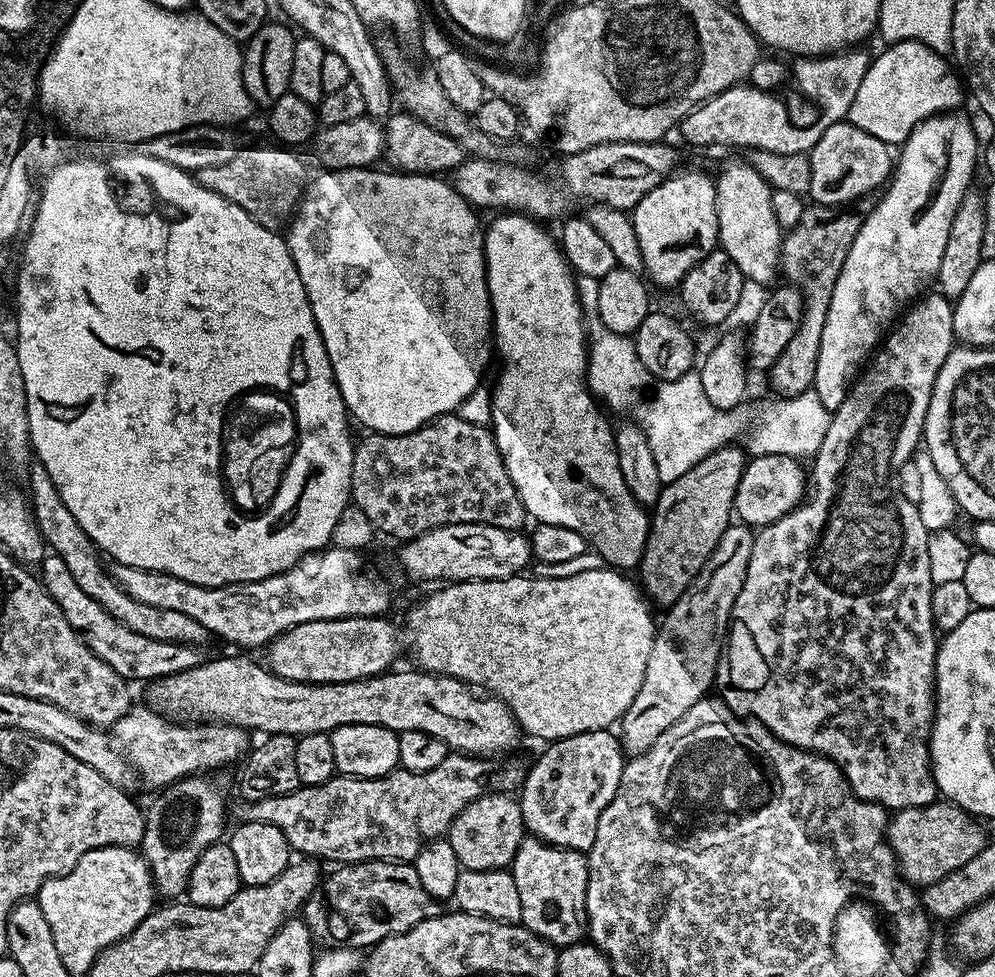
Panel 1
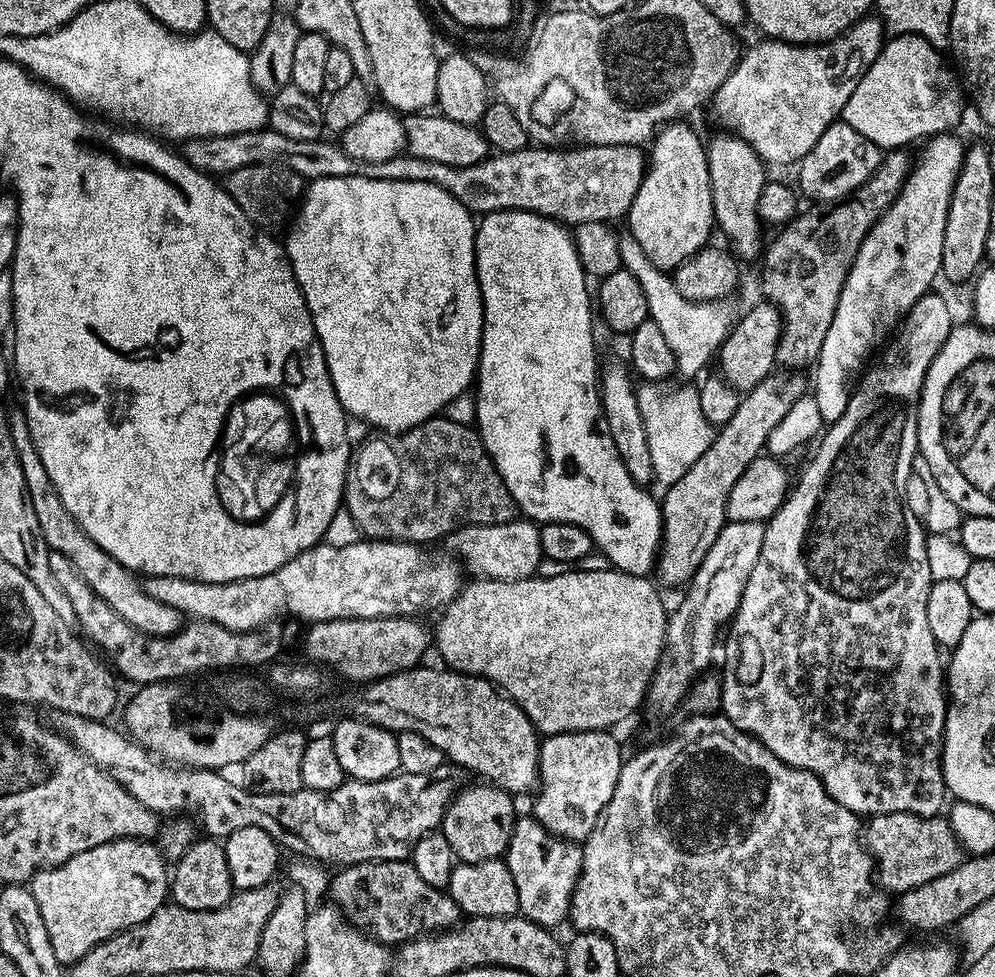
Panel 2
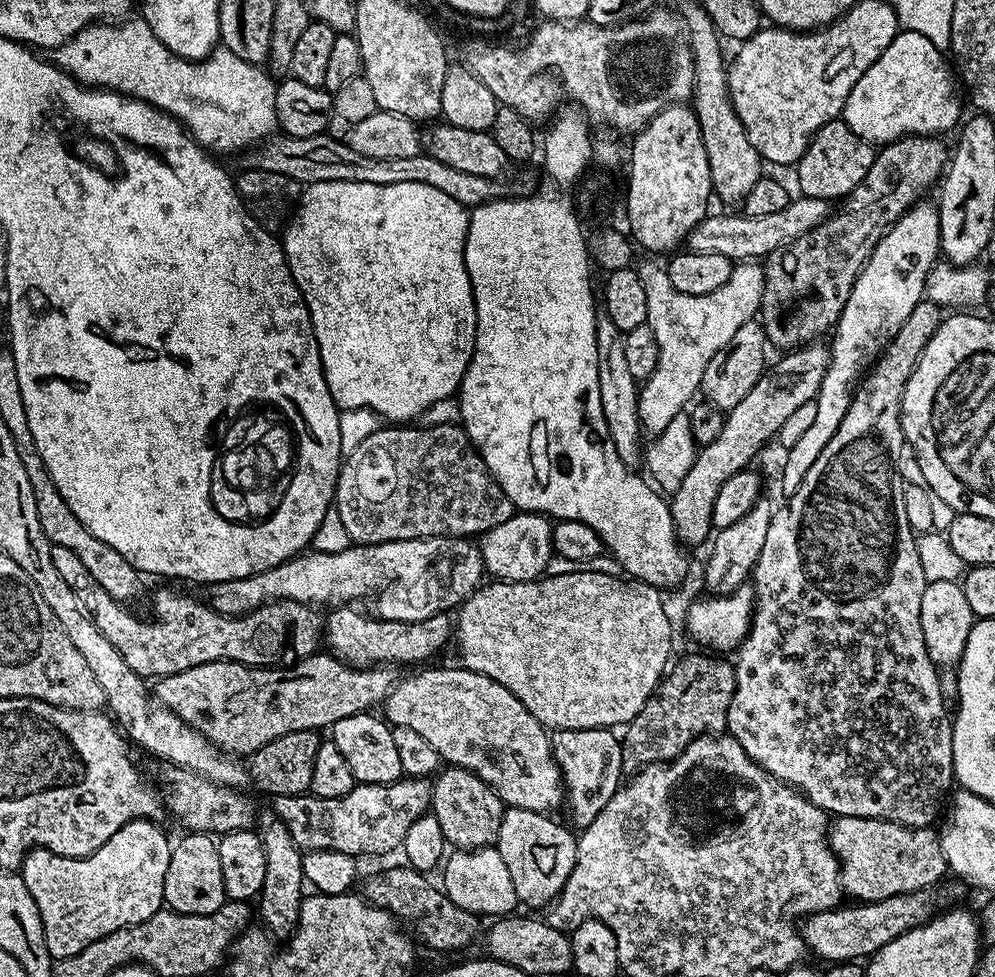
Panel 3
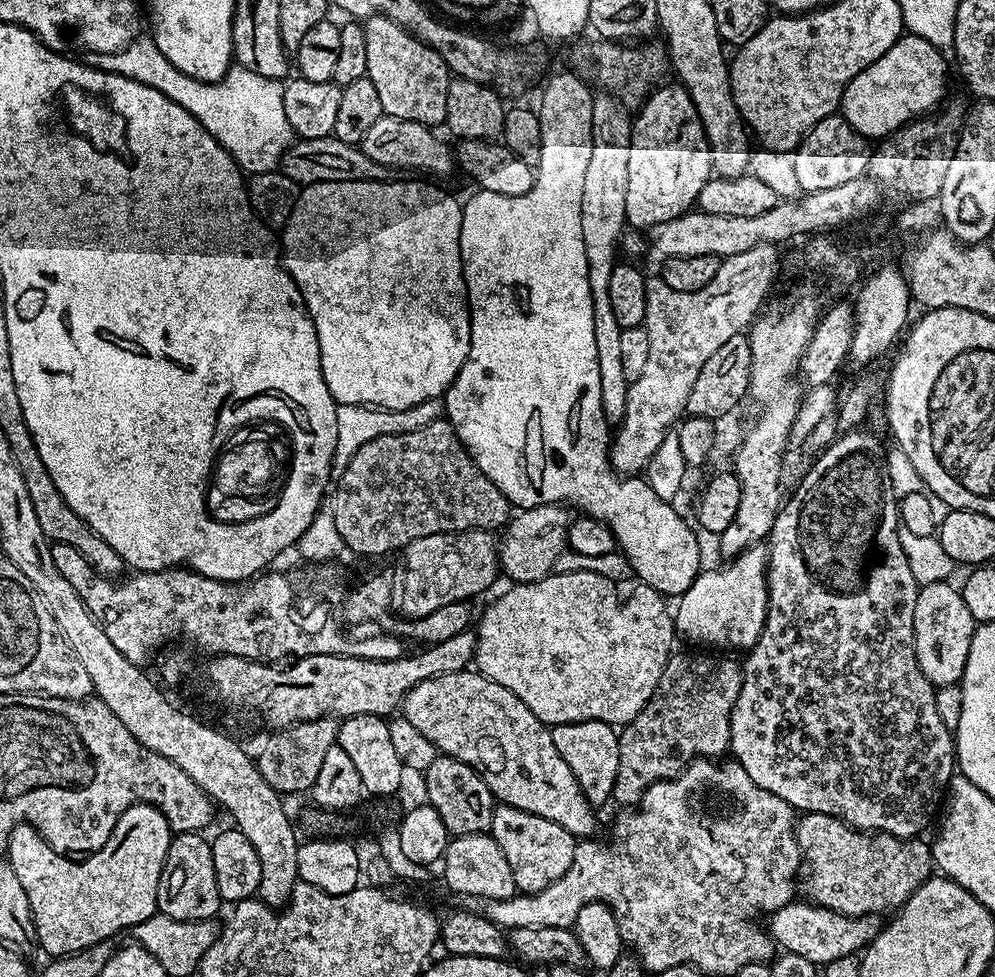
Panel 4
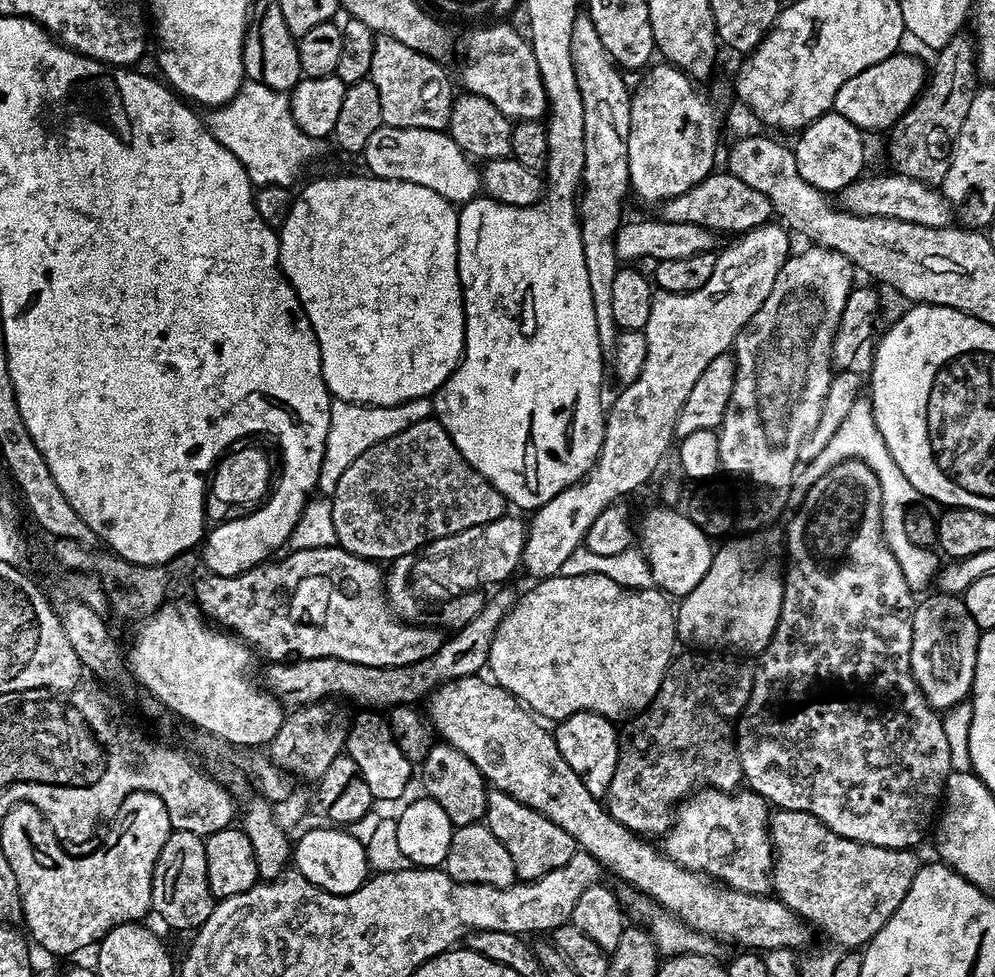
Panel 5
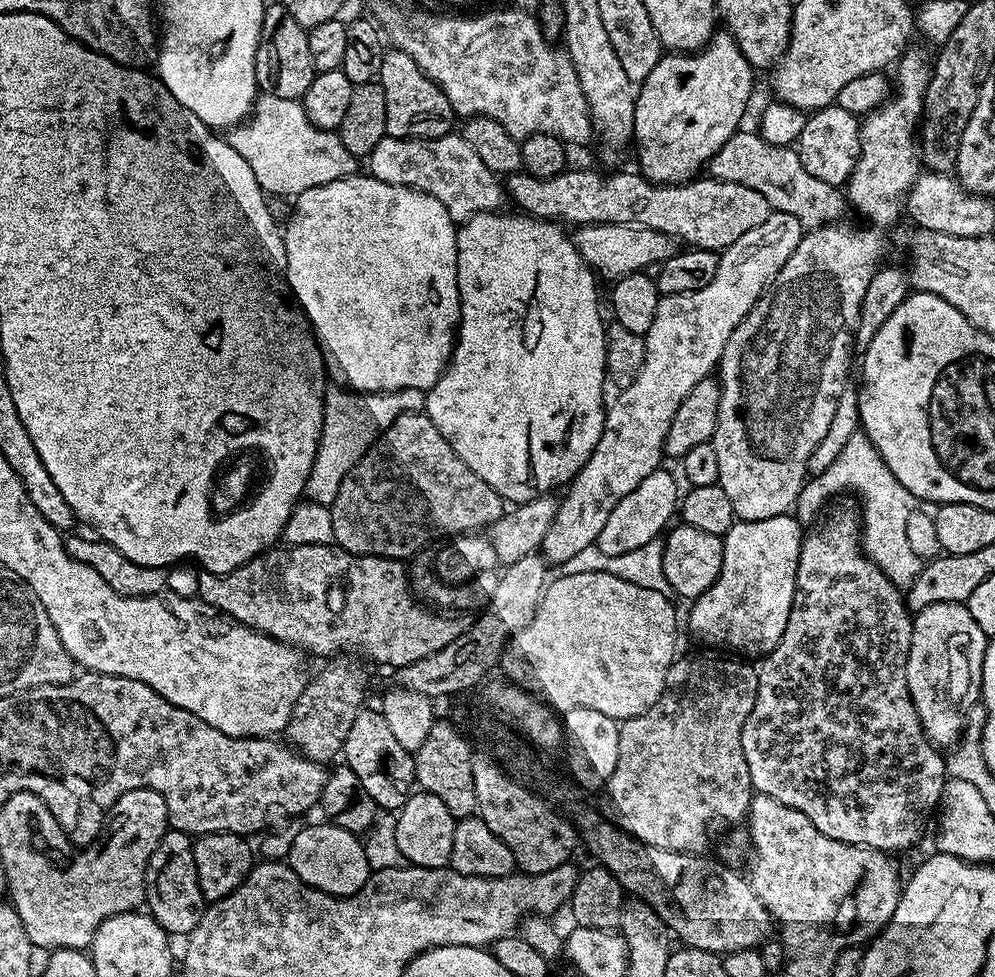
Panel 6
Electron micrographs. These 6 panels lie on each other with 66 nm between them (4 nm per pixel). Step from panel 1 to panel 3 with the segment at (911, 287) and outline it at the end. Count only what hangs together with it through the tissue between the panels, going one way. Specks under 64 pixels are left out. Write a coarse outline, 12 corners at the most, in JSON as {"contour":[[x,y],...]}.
{"contour":[[909,208],[874,246],[832,336],[814,423],[786,452],[802,486],[858,381],[925,299],[939,211]]}

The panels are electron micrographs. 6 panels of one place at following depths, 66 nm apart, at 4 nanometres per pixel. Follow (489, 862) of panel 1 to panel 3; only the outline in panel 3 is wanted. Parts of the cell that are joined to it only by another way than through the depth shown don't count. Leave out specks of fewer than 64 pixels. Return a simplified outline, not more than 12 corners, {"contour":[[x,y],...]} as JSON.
{"contour":[[465,768],[432,784],[431,815],[456,850],[493,847],[505,807]]}

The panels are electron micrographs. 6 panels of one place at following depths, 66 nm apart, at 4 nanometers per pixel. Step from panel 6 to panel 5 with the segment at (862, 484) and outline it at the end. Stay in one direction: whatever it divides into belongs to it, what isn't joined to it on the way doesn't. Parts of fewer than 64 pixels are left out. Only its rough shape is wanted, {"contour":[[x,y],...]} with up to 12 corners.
{"contour":[[857,398],[827,439],[815,471],[855,458],[876,472],[884,541],[913,593],[935,581],[942,560],[906,538],[917,499]]}

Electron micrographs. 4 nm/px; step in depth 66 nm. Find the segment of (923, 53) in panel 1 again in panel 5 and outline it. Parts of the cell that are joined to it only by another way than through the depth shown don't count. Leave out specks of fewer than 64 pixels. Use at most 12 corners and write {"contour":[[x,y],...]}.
{"contour":[[896,53],[844,82],[833,111],[889,129],[923,92],[920,59]]}

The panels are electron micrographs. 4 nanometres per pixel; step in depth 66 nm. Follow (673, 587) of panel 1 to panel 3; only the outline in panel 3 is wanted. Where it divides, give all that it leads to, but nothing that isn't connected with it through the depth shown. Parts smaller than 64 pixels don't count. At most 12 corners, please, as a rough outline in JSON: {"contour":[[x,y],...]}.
{"contour":[[829,345],[781,356],[671,493],[681,545],[713,535],[722,482],[815,401]]}

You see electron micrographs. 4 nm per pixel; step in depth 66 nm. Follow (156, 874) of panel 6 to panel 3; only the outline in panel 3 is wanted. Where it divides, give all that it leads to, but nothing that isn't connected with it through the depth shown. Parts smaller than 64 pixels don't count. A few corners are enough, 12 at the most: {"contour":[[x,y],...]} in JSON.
{"contour":[[209,833],[173,843],[164,904],[214,914],[224,903],[222,858]]}

